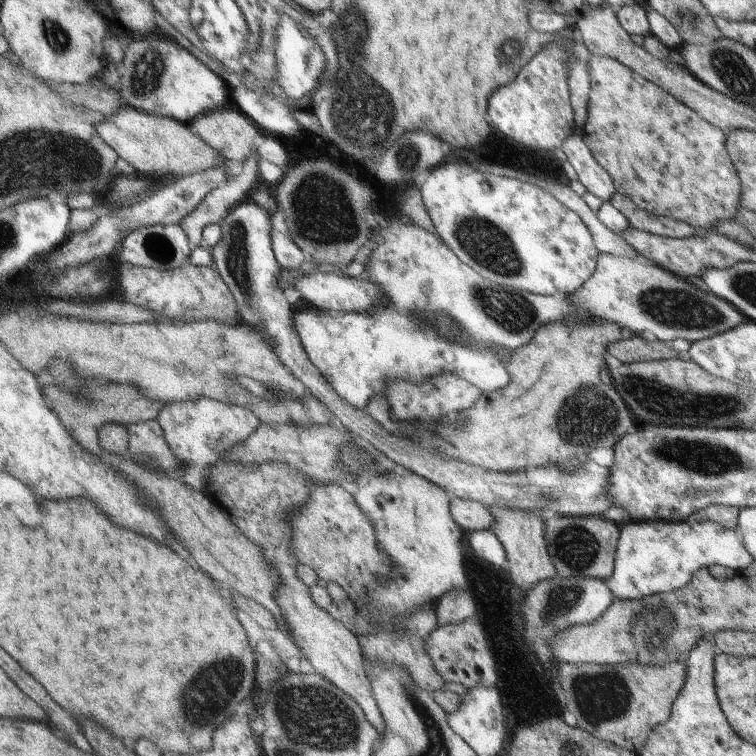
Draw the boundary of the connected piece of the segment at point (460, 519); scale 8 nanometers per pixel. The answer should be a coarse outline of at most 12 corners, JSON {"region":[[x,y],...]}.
{"region":[[450,497],[456,524],[469,535],[490,529],[491,512],[480,502]]}

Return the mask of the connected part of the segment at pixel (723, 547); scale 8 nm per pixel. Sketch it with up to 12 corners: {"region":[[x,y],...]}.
{"region":[[627,521],[605,583],[616,601],[682,589],[754,558],[719,522]]}

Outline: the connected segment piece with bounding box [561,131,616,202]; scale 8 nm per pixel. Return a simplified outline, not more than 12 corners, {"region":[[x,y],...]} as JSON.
{"region":[[582,132],[561,148],[587,191],[603,202],[616,192]]}

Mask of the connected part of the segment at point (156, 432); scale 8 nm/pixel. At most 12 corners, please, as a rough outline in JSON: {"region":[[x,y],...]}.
{"region":[[157,418],[131,424],[131,459],[174,475],[183,467]]}

